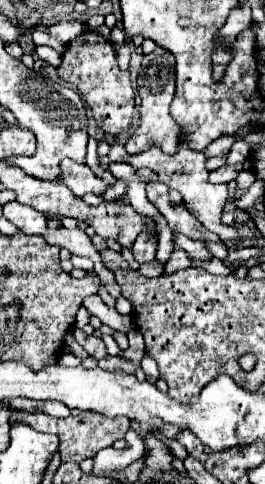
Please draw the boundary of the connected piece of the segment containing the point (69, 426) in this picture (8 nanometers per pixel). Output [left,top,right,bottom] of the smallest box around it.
[23,411,129,461]

